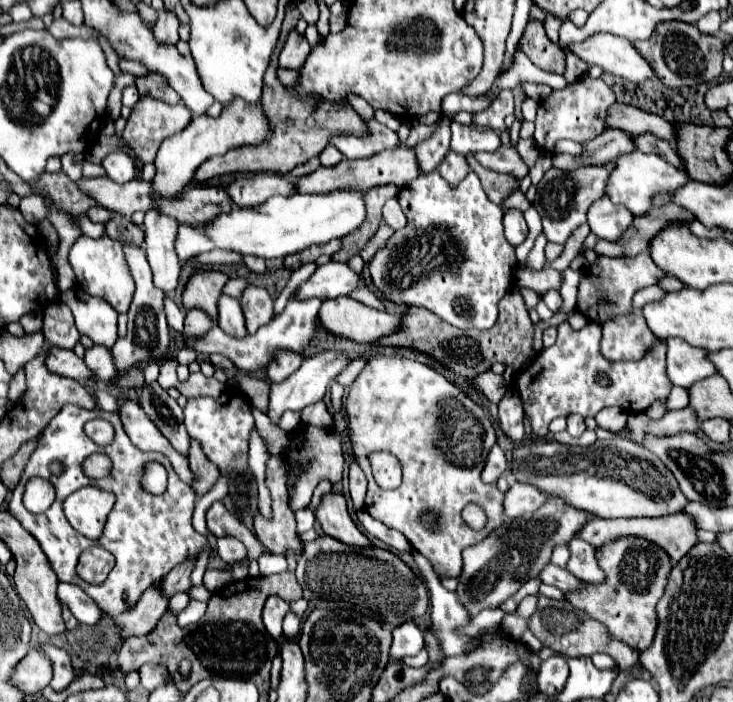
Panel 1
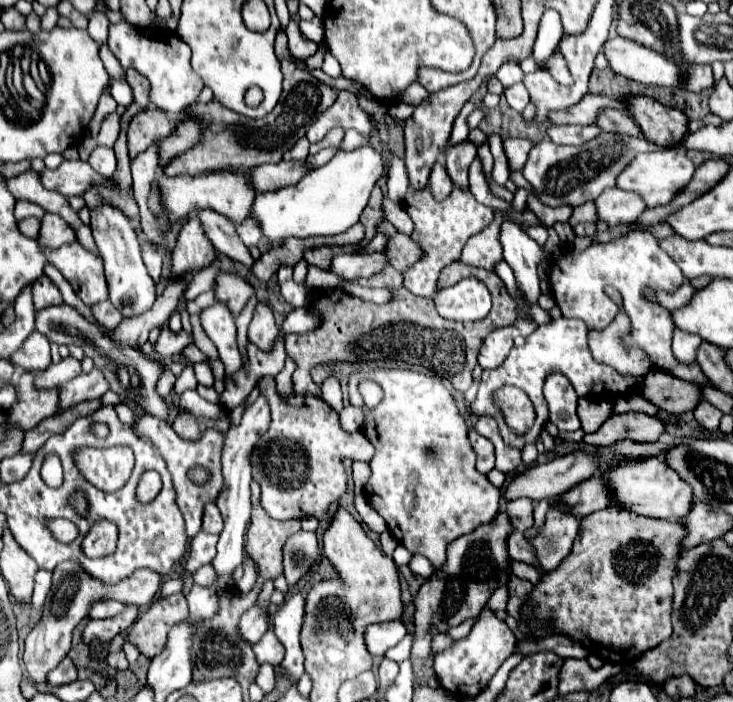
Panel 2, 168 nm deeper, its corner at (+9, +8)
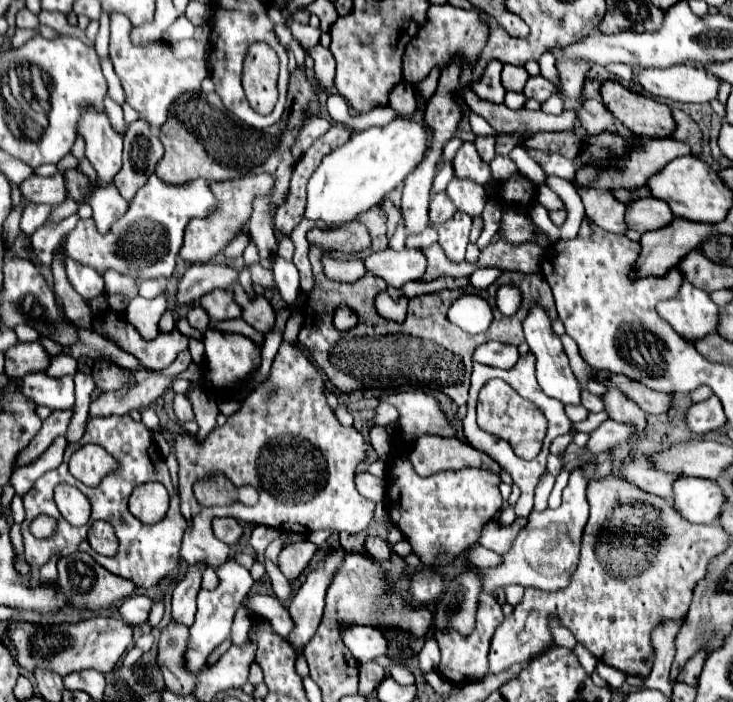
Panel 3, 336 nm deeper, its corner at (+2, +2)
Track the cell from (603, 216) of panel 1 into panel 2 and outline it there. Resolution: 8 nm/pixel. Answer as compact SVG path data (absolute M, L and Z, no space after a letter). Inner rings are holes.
M621 189L603 191L603 195L595 199L595 205L599 221L605 221L609 227L633 223L645 211L645 203L635 193Z

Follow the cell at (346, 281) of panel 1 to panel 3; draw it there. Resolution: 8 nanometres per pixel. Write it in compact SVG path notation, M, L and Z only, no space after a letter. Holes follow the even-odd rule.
M402 249L402 251L378 251L366 259L366 269L382 277L390 287L402 287L408 281L422 279L426 271L426 257L420 249Z

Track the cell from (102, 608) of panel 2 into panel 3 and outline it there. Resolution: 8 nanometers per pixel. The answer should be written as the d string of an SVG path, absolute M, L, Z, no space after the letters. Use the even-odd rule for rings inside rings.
M134 595L124 601L124 605L120 607L120 615L126 623L138 625L138 623L148 621L152 605L154 605L154 599L146 597L146 595Z

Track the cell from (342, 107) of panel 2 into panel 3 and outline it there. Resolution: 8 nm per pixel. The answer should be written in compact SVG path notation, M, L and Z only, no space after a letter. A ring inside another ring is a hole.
M310 117L310 121L306 121L306 125L302 125L302 129L298 131L298 137L296 137L294 149L292 149L292 157L298 161L302 157L302 153L312 145L312 141L316 141L320 135L324 135L330 127L332 127L332 121L320 119L320 117Z

